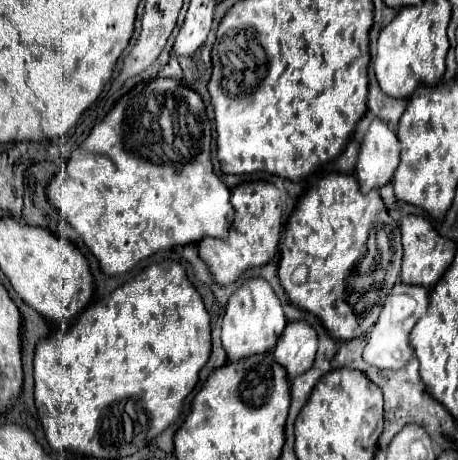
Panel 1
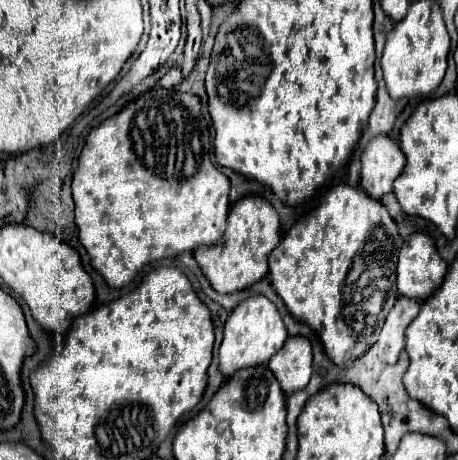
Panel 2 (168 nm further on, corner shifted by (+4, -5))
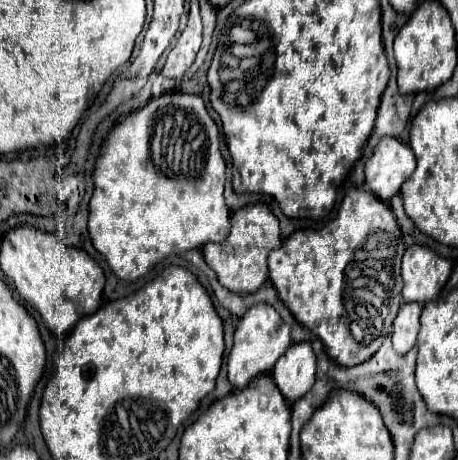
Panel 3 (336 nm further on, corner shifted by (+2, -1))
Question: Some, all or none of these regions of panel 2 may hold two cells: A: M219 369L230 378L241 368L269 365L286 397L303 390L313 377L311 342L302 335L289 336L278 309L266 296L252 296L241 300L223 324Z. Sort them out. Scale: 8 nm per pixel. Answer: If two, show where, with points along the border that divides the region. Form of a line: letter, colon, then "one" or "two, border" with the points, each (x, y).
A: two, border (289, 336), (284, 344), (268, 360), (268, 363)

